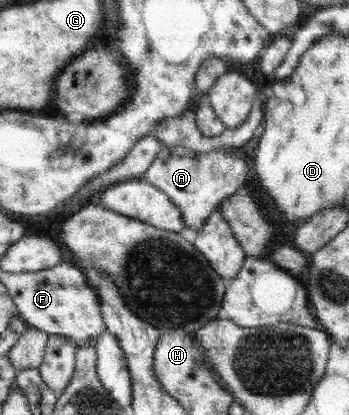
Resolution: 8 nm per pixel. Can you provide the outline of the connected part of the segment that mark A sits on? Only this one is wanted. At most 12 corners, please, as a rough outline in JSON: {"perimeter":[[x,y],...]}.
{"perimeter":[[162,146],[144,182],[198,229],[251,177],[246,155]]}

